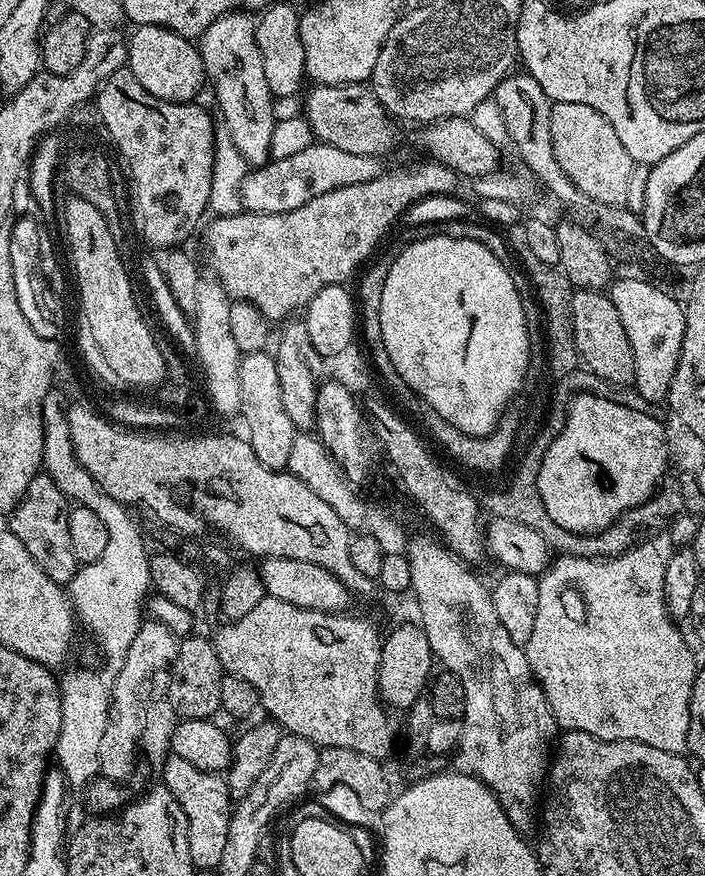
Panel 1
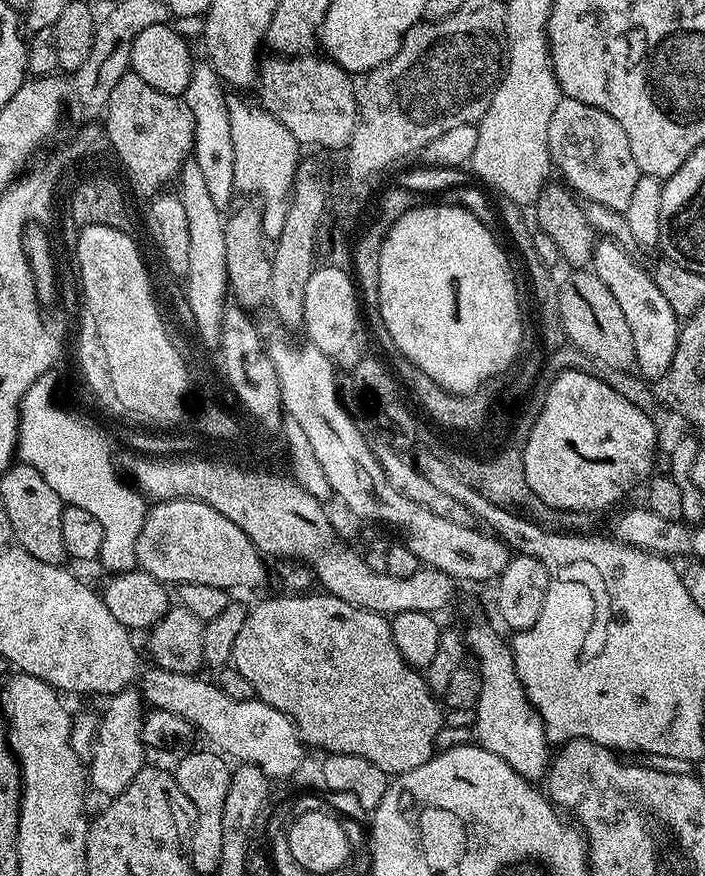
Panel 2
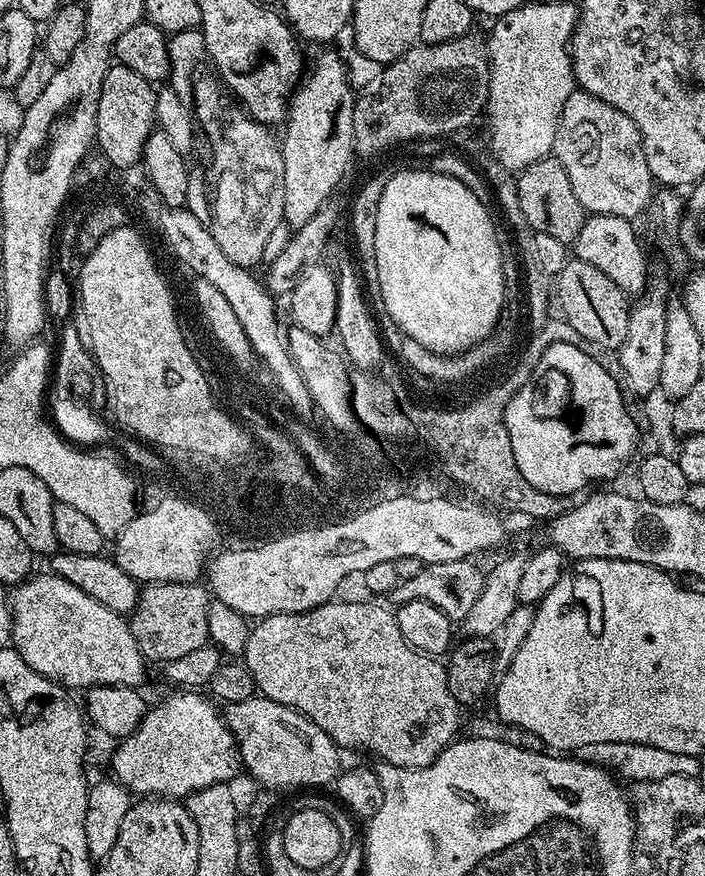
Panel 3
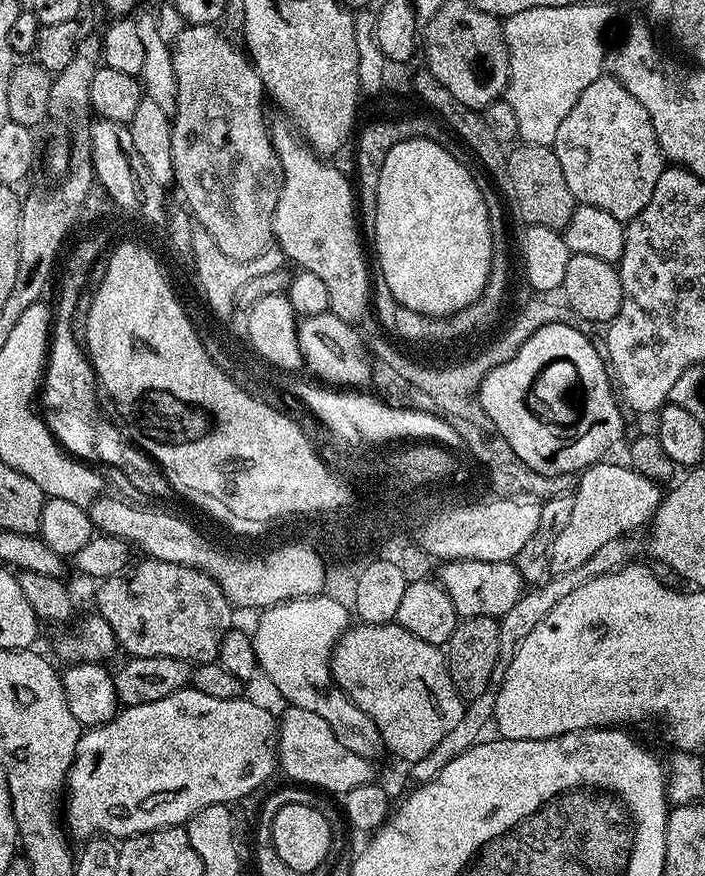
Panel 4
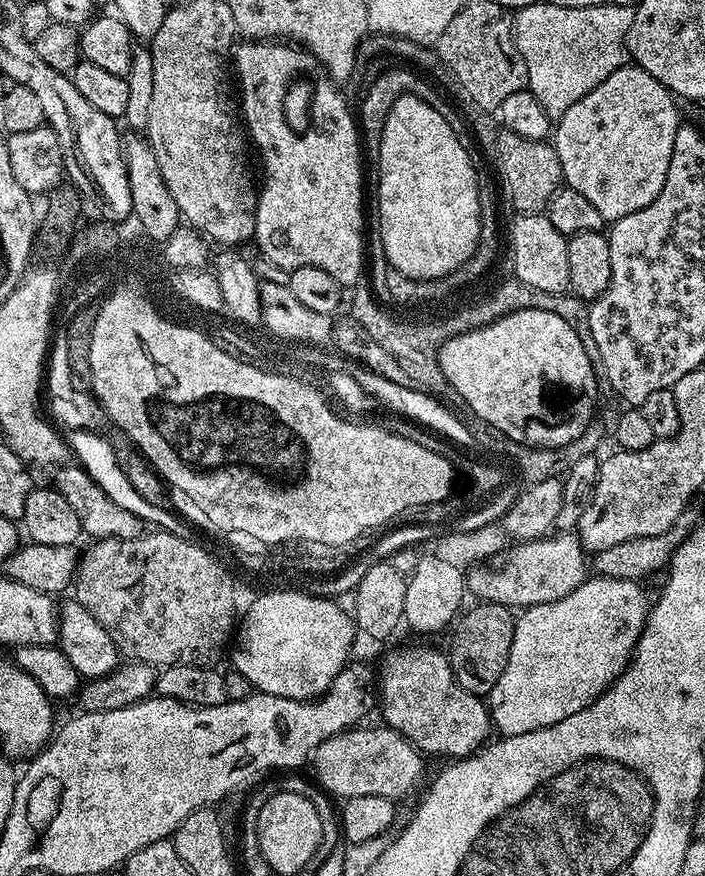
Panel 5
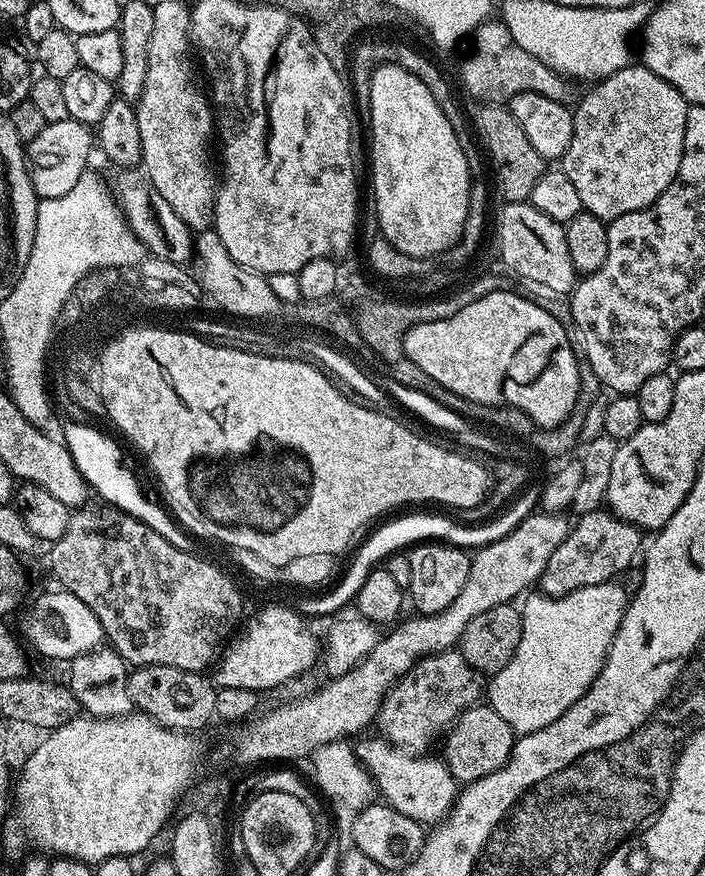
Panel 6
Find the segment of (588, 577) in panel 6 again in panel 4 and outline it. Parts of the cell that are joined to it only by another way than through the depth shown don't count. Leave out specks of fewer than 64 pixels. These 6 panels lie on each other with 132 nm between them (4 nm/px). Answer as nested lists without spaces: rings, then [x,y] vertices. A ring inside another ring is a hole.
[[[449,560],[438,568],[438,583],[450,594],[450,602],[454,602],[457,617],[465,616],[504,616],[514,602],[518,602],[521,592],[525,591],[524,573],[515,563],[482,562],[481,560]]]

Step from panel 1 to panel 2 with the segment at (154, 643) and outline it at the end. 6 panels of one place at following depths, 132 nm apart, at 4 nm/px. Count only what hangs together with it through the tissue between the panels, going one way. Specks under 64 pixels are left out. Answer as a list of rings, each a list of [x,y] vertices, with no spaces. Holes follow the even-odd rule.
[[[136,690],[117,692],[107,704],[104,717],[101,715],[98,720],[96,744],[92,748],[92,759],[86,764],[86,776],[91,787],[93,784],[104,798],[111,798],[122,794],[122,790],[126,790],[126,786],[134,782],[138,770],[146,766],[146,745],[142,738],[146,704],[141,693]]]

